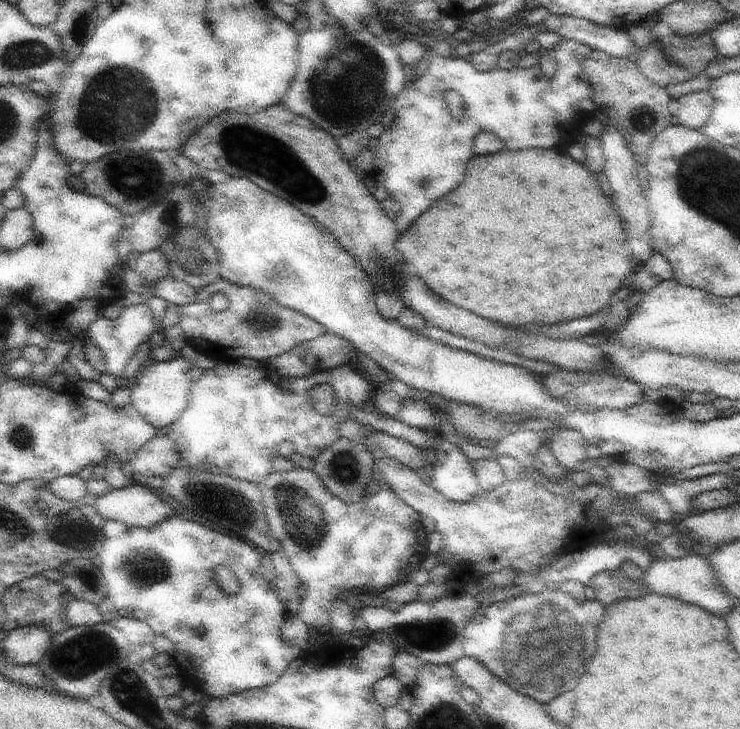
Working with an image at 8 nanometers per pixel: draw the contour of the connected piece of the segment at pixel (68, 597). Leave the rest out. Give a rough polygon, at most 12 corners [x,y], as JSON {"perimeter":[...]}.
{"perimeter":[[40,574],[14,584],[1,599],[2,629],[44,625],[54,638],[66,629],[74,598]]}

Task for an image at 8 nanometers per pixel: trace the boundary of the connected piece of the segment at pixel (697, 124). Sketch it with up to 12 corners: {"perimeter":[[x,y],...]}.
{"perimeter":[[709,91],[678,99],[678,118],[691,129],[709,120],[714,99]]}

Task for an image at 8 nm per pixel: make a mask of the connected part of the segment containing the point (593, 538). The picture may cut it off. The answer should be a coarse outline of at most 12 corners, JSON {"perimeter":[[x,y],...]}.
{"perimeter":[[397,458],[375,472],[444,537],[413,601],[505,568],[535,575],[604,540],[610,485],[564,496],[526,473],[467,503]]}

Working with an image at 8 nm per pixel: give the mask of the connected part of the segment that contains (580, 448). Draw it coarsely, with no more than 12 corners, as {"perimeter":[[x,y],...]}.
{"perimeter":[[554,430],[552,454],[569,471],[588,458],[579,430]]}

